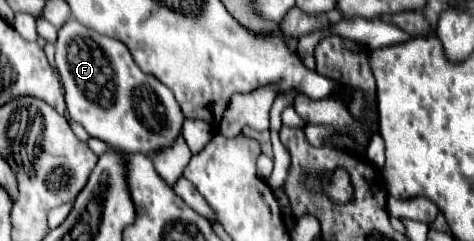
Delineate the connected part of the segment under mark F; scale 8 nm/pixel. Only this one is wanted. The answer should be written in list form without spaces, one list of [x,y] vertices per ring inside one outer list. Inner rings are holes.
[[[71,17],[59,29],[55,63],[63,81],[69,117],[81,123],[91,137],[105,141],[113,149],[151,155],[173,143],[181,131],[183,113],[173,93],[155,75],[149,75],[137,67],[125,43],[99,35]],[[109,69],[113,71],[113,101],[103,107],[97,99],[109,91]],[[145,123],[155,123],[155,131]]]

